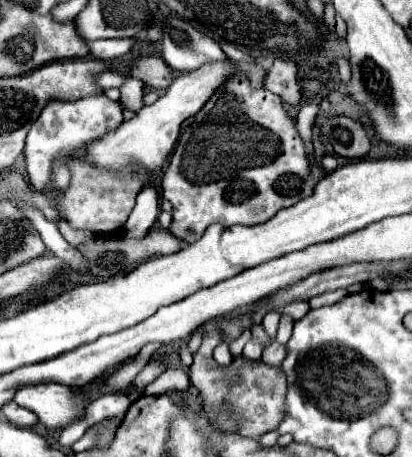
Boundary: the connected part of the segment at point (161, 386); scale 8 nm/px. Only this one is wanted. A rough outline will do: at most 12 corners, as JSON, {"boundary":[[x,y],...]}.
{"boundary":[[167,368],[145,394],[187,390],[183,368]]}

